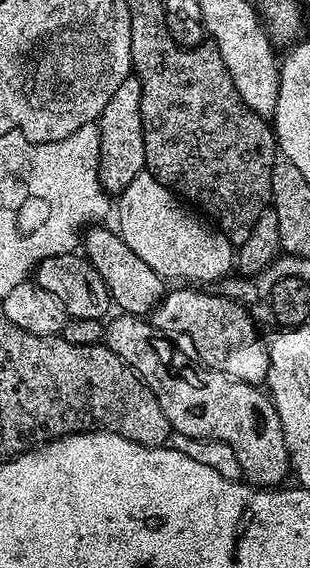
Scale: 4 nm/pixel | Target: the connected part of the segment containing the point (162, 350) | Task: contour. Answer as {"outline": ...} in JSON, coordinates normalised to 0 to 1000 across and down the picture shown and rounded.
{"outline":[[[394,549],[374,555],[358,569],[342,569],[339,607],[368,623],[390,627],[390,634],[403,634],[403,641],[458,665],[461,674],[494,690],[494,697],[506,697],[506,711],[519,711],[519,725],[532,725],[555,759],[626,771],[697,771],[703,778],[732,778],[739,789],[765,796],[784,842],[806,854],[839,859],[897,857],[910,850],[900,847],[932,835],[939,813],[926,808],[926,783],[906,739],[871,699],[835,680],[810,680],[800,673],[761,673],[710,651],[671,651],[652,641],[603,637],[600,627],[565,616],[561,606],[552,604],[561,600],[503,581],[471,558],[435,558],[432,553]]]}

